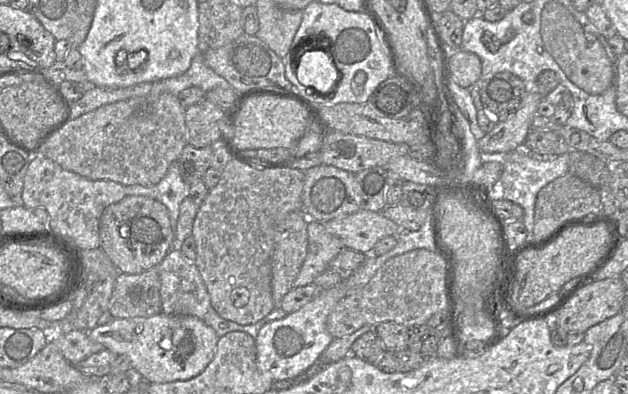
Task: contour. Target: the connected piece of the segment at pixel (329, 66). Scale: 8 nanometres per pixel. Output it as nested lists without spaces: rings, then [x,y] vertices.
[[[330,46],[327,49],[304,47],[296,60],[296,78],[306,89],[311,89],[319,95],[330,94],[340,80]]]

